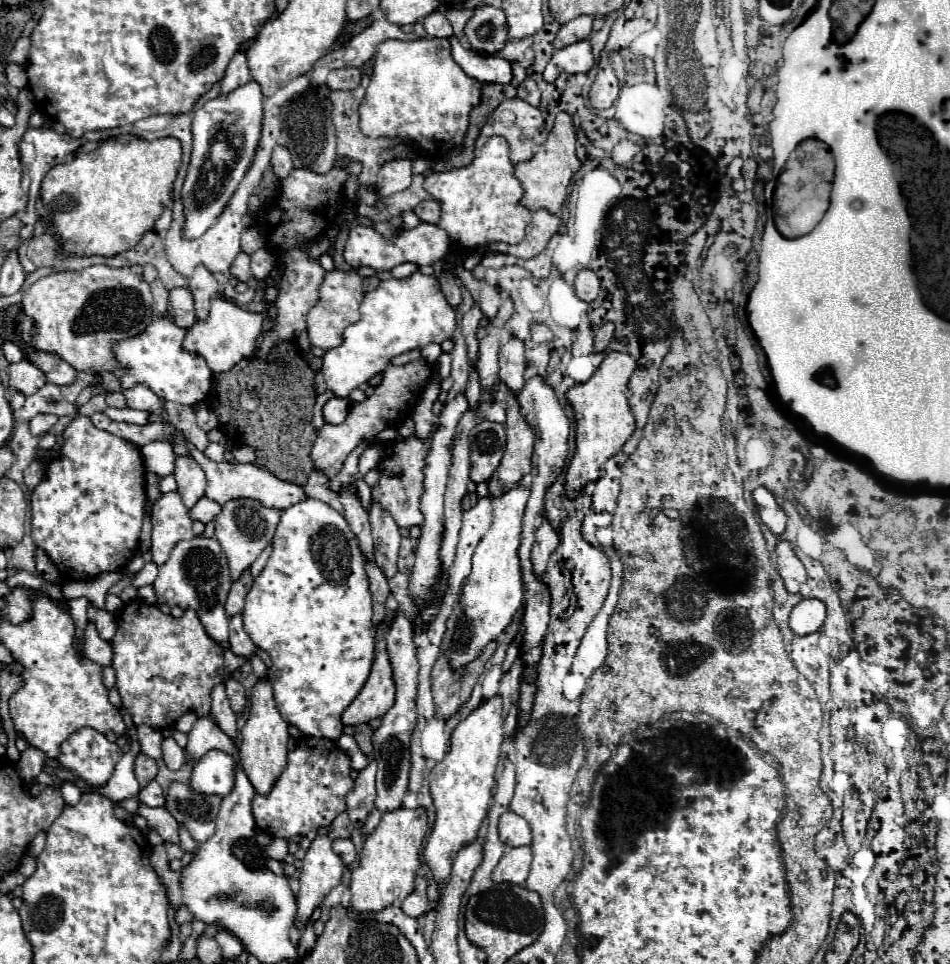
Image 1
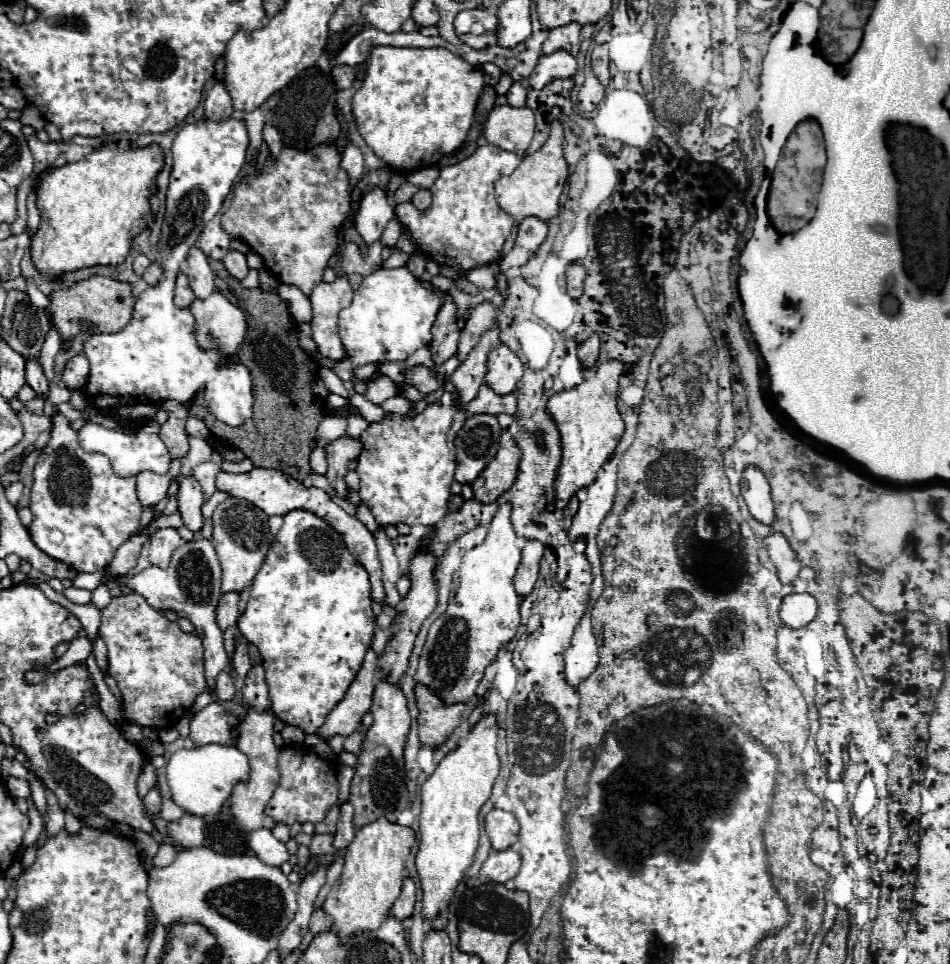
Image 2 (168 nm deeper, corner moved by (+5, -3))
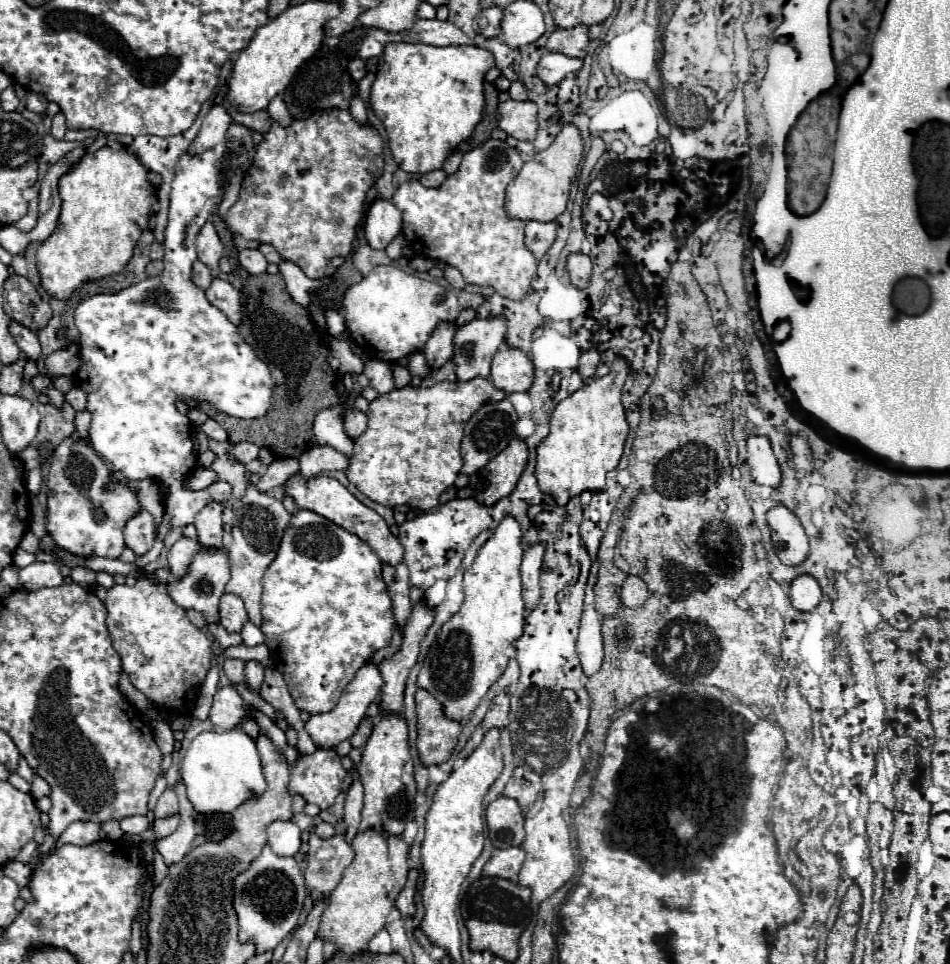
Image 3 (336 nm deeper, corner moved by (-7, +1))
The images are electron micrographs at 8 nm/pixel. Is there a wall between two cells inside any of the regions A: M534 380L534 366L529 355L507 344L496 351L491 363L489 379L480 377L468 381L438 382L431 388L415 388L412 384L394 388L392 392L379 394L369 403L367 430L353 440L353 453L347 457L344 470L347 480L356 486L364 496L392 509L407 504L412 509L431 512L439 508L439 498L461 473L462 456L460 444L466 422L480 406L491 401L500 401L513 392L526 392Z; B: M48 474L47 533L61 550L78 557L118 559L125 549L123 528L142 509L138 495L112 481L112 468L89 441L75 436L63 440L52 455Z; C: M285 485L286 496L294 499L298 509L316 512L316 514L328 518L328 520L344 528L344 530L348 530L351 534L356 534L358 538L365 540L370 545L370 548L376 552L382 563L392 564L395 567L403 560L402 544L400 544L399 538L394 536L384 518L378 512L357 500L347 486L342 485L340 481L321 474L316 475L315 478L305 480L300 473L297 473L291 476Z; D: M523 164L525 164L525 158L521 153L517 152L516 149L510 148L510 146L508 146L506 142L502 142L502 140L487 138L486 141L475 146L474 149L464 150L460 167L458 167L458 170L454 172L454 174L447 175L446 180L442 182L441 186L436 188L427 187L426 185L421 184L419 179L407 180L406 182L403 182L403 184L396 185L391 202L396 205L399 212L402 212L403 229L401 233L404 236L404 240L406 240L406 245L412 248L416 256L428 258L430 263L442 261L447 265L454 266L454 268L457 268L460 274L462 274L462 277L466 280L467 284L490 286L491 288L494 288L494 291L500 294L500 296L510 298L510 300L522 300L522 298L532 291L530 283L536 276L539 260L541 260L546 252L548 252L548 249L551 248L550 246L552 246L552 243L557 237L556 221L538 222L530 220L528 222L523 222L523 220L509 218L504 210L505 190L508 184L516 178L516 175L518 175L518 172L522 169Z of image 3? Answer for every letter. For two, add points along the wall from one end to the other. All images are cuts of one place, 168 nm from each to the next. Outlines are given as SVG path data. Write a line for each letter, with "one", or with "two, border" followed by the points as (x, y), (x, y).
A: two, border (490, 379), (497, 387), (506, 395)
B: one
C: one
D: two, border (525, 222), (524, 244), (538, 260)

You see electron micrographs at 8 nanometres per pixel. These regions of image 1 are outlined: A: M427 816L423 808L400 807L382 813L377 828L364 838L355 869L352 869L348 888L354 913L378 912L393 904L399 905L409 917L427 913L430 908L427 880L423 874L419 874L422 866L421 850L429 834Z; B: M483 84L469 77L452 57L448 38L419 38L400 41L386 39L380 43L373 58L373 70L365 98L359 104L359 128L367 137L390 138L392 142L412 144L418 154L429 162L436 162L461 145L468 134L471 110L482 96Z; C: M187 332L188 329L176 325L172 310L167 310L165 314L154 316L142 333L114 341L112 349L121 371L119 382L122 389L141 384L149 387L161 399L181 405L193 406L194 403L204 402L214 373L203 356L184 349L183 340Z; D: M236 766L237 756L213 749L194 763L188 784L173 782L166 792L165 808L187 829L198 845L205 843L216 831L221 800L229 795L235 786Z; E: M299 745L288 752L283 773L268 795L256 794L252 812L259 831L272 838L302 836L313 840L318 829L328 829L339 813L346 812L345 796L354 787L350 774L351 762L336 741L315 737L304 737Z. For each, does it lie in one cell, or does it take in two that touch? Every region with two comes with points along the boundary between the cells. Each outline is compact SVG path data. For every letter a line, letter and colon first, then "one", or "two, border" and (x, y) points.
A: two, border (419, 874), (414, 878), (414, 888), (399, 905)
B: one
C: one
D: two, border (189, 784), (196, 792), (208, 795), (217, 794), (221, 798)
E: one

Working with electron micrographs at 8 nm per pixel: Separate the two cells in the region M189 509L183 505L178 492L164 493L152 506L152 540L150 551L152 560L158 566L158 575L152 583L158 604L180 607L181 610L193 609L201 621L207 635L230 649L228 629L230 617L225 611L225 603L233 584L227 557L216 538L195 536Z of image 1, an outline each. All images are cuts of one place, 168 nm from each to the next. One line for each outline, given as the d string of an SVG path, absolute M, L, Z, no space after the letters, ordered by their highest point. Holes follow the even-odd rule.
M178 492L164 493L152 506L152 540L150 551L157 566L169 560L170 553L179 541L193 539L189 509L183 505Z
M196 536L175 544L169 560L158 566L157 579L152 586L155 589L158 604L166 603L171 608L195 610L207 635L217 645L223 646L223 649L230 649L228 640L230 617L225 611L225 603L231 584L233 584L233 580L230 577L227 557L217 539Z

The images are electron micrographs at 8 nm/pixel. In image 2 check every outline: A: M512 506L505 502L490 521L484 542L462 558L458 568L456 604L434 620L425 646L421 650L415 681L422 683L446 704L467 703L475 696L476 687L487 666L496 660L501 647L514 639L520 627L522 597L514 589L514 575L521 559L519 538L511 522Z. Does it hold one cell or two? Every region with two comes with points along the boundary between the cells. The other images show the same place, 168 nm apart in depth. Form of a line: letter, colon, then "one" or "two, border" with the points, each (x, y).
A: one

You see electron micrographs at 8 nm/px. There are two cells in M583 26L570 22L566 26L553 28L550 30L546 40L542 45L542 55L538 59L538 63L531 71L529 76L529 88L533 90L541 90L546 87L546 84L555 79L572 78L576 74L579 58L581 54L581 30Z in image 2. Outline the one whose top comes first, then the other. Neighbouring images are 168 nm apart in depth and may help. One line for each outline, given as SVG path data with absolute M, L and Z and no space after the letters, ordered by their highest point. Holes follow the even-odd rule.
M570 22L566 26L553 28L544 40L542 53L546 55L557 52L557 50L566 50L575 57L580 56L582 27L580 24Z
M566 50L542 54L529 76L529 88L541 90L555 79L572 78L576 74L579 58Z

